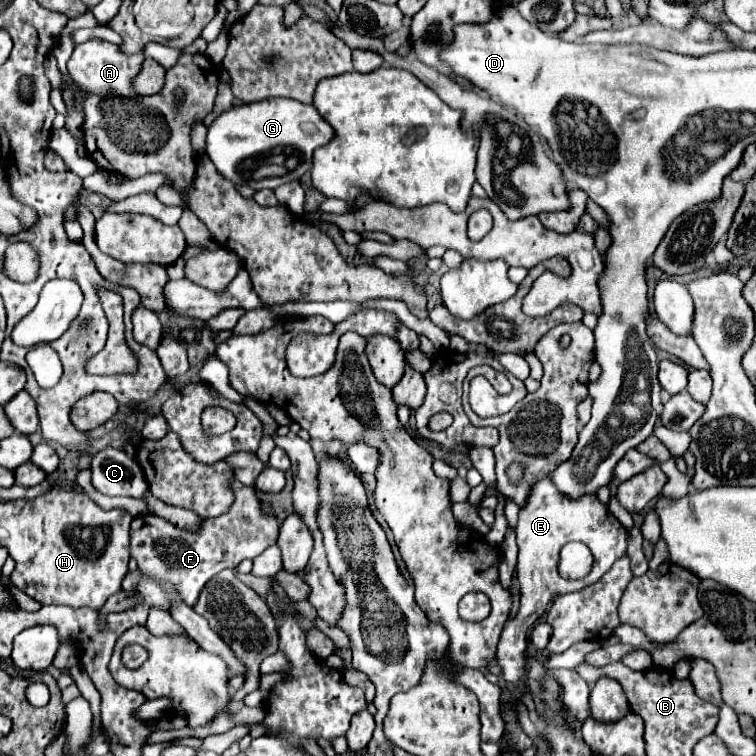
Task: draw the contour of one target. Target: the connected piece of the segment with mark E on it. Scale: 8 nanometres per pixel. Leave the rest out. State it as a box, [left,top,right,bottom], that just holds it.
[497,480,627,684]

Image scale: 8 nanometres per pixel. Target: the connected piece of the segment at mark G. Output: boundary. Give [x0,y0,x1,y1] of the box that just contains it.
[207,98,333,190]

